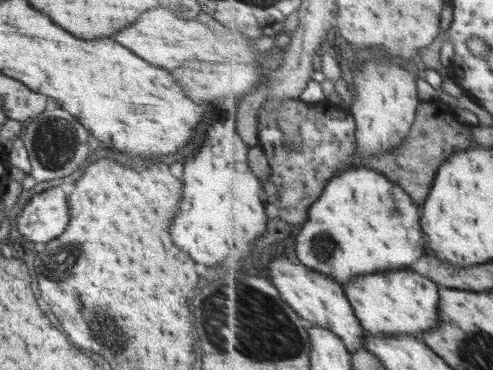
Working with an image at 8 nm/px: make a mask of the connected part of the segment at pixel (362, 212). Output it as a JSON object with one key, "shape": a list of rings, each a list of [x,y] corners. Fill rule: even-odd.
{"shape":[[[358,163],[327,183],[323,195],[310,207],[310,218],[296,237],[295,251],[303,265],[343,286],[363,275],[413,269],[425,255],[421,225],[421,207],[399,183]]]}

